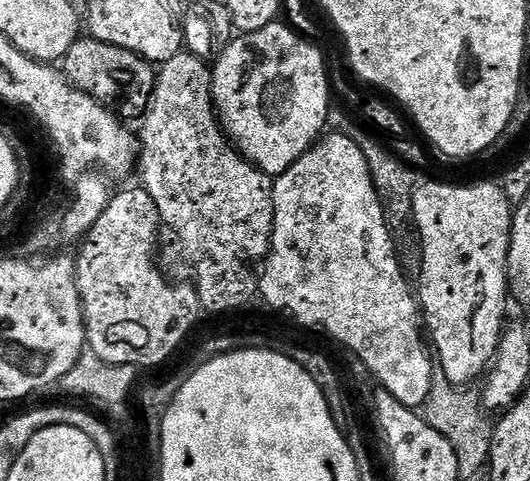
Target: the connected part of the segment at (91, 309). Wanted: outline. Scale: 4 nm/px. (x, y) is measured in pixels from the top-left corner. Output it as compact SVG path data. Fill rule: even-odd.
M135 186L128 187L125 191L117 190L113 194L106 213L102 213L102 217L94 221L94 225L84 236L84 248L74 262L80 304L84 310L84 328L88 334L87 346L91 354L114 365L133 363L138 369L144 369L166 362L179 349L180 342L196 323L200 298L196 296L195 286L175 287L174 284L167 283L163 273L156 268L156 263L152 260L152 242L155 241L156 234L162 231L158 205L154 205L154 197L150 197L143 186Z

